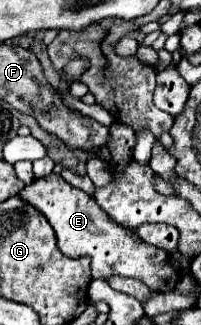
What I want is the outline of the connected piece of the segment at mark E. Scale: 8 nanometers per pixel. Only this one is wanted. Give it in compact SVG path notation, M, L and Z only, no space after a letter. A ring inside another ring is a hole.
M51 173L49 177L35 179L31 185L23 187L17 197L23 203L41 211L57 235L57 247L67 257L91 257L91 275L93 279L107 281L113 275L119 277L133 277L143 281L149 289L169 293L173 289L173 281L177 281L179 273L171 269L167 261L167 251L153 247L141 241L135 233L125 231L121 225L111 221L107 213L89 197L85 191L69 185L61 175ZM175 273L175 277L171 277Z

